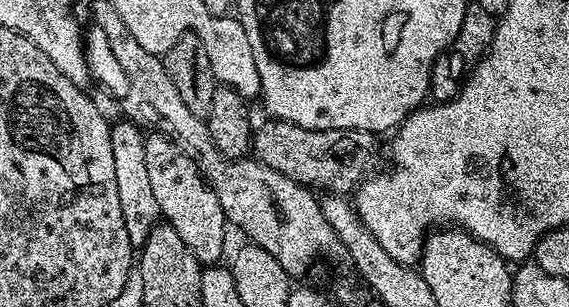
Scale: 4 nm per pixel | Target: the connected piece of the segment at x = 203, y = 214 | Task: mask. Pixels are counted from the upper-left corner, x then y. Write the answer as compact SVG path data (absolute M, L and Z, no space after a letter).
M161 134L146 136L144 146L144 163L148 166L148 178L152 185L152 194L161 219L180 234L184 246L203 266L214 266L219 263L222 251L226 248L226 230L228 223L220 201L216 198L196 163L180 150L180 146Z

